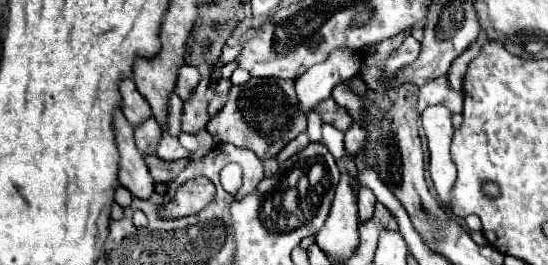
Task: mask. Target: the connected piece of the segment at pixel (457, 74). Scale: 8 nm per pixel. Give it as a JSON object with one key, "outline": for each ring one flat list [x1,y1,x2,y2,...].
{"outline":[[479,35,479,41,475,41,475,45,471,45,463,55,459,55,459,57,453,61,453,65,451,65,449,73,447,73,447,77,449,77,449,81,451,81,451,87,453,87,453,89,461,91,461,81,463,81,465,69,467,69,469,61,479,53,479,49,481,49,481,45,483,45,485,41,487,41,487,37]]}

